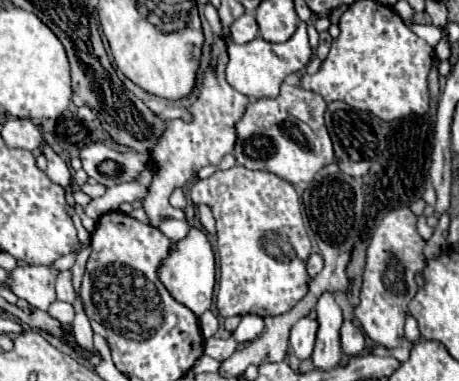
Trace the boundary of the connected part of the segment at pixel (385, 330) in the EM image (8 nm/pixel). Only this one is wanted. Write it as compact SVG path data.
M395 208L387 212L387 216L372 235L366 252L360 302L355 308L355 316L373 342L387 348L395 348L401 344L407 304L417 292L413 276L417 270L425 268L423 248L425 240L417 232L417 216L409 208Z

